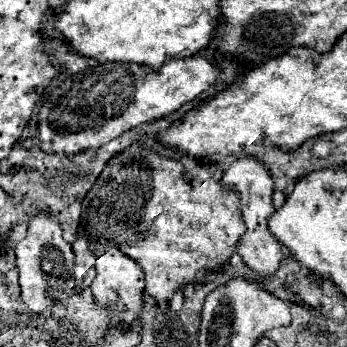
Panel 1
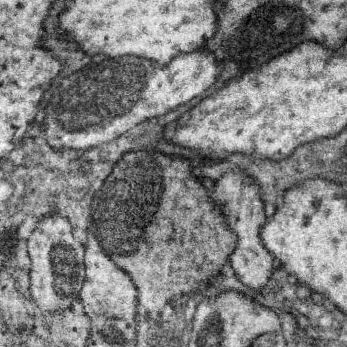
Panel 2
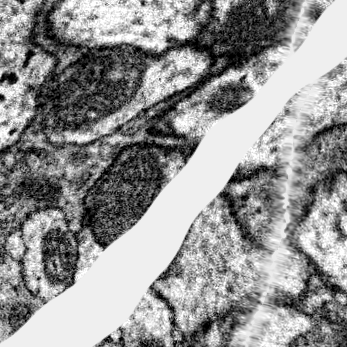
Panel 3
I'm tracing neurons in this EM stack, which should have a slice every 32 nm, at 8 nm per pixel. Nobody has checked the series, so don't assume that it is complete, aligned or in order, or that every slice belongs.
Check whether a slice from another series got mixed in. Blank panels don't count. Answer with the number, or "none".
none

